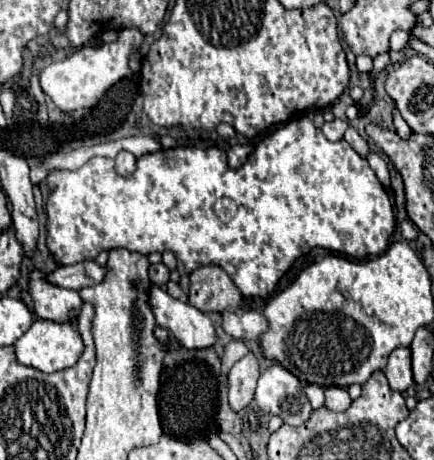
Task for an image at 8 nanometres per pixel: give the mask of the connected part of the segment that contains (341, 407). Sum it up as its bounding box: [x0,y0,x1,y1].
[325,387,351,411]

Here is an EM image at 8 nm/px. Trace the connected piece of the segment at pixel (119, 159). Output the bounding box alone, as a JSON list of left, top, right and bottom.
[115,151,135,175]

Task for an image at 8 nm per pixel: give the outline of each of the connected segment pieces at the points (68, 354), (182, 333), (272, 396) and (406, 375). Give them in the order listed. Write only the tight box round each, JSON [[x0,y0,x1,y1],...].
[[15,319,85,373],[149,285,217,349],[255,363,313,425],[385,347,413,393]]

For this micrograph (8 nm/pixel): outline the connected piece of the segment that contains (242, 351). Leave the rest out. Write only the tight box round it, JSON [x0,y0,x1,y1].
[223,341,249,375]

